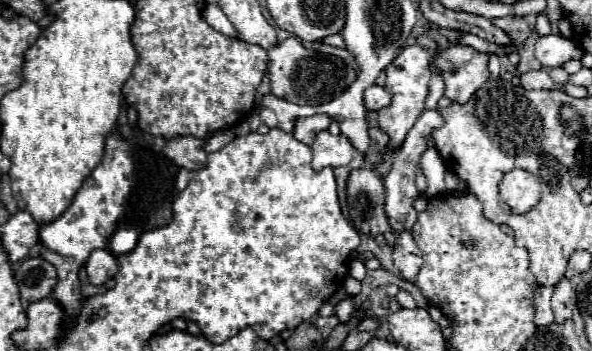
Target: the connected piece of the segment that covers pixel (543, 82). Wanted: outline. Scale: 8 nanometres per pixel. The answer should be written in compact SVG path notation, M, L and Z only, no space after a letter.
M544 69L528 71L520 77L520 81L522 81L524 89L554 89L556 87L554 81L550 79L550 75Z

